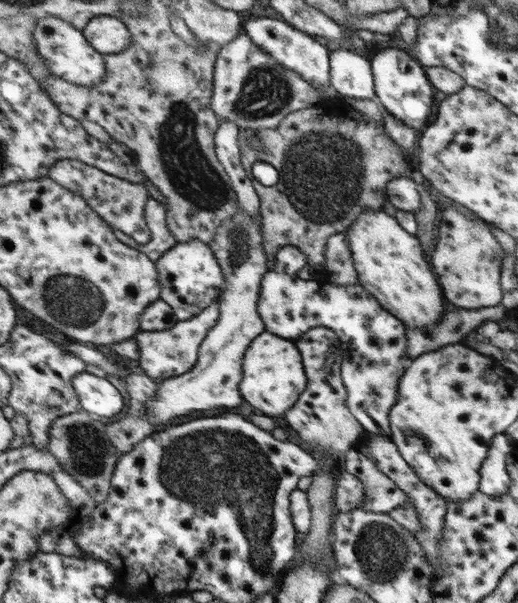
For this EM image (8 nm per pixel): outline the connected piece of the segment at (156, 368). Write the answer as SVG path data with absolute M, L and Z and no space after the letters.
M220 298L195 318L180 321L168 331L142 331L136 340L142 347L141 367L154 379L170 379L187 374L198 365L201 348L209 333L220 319Z

